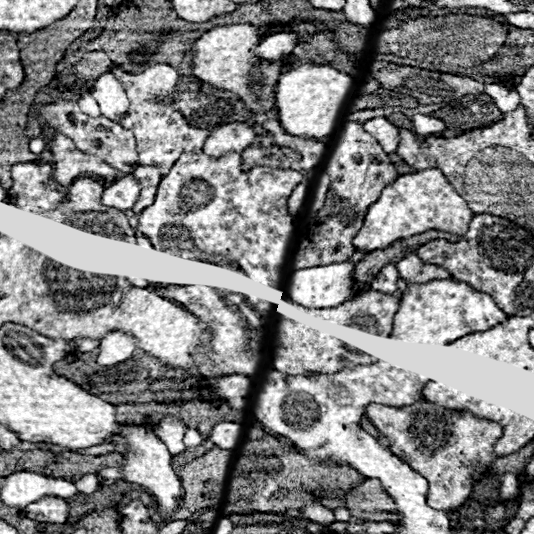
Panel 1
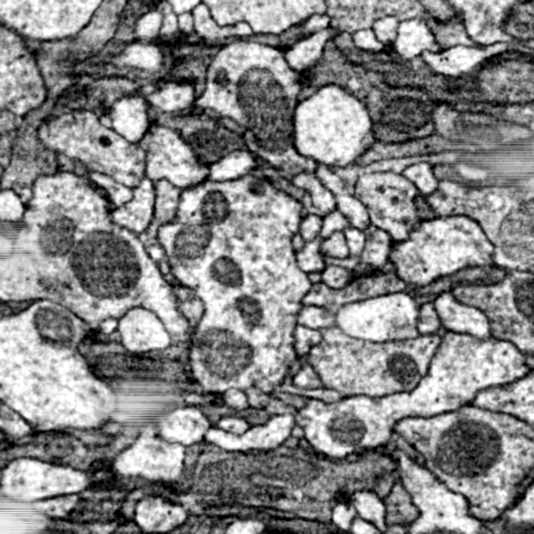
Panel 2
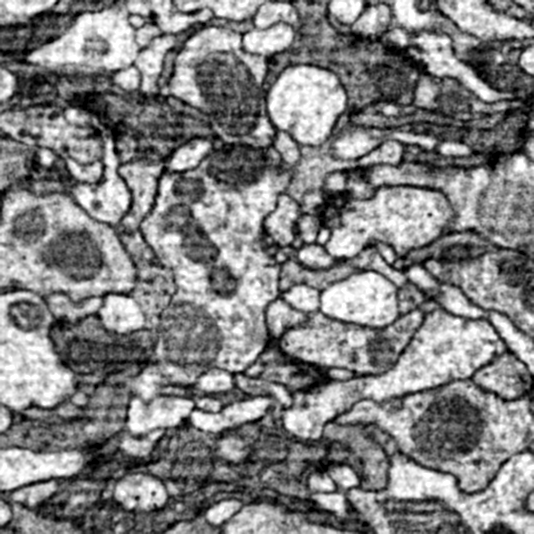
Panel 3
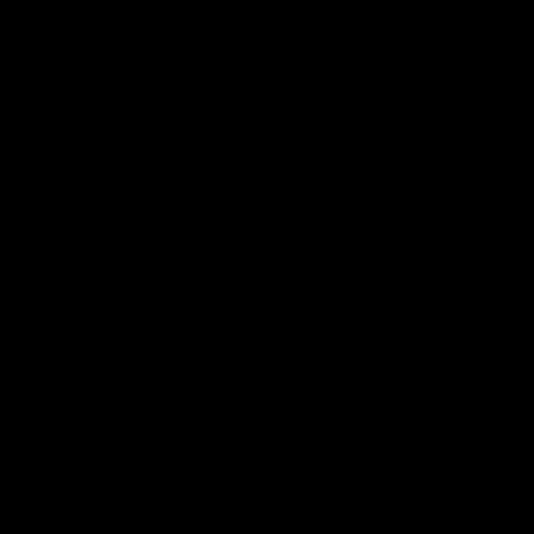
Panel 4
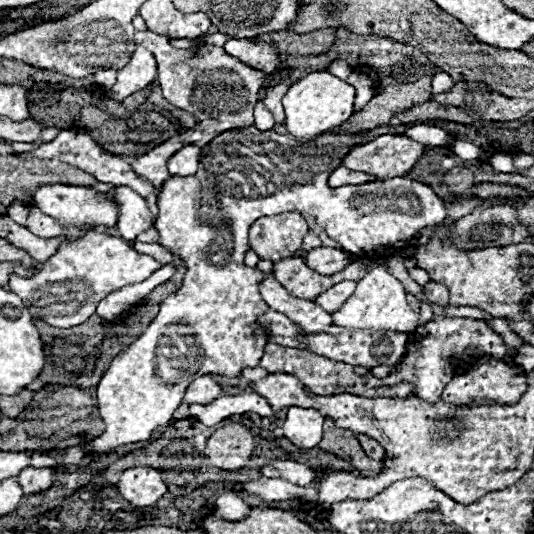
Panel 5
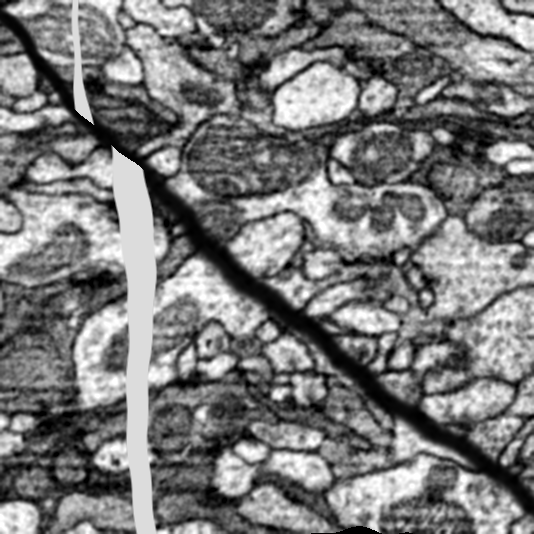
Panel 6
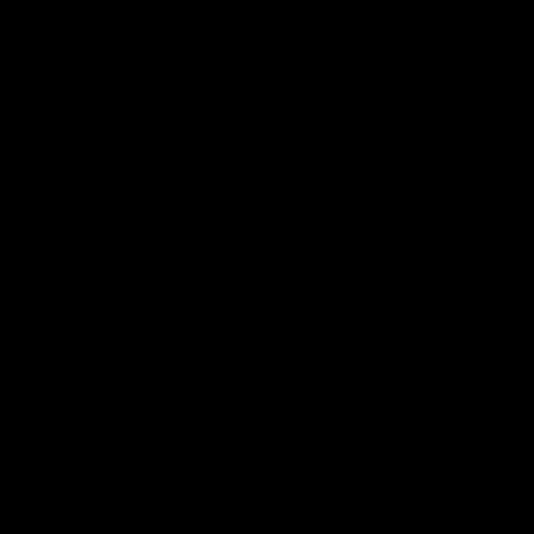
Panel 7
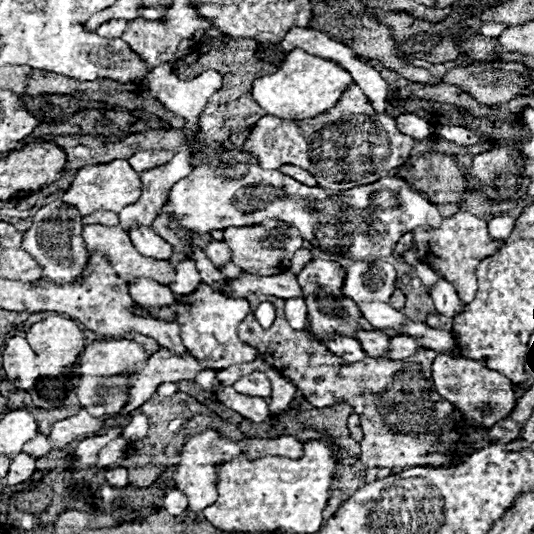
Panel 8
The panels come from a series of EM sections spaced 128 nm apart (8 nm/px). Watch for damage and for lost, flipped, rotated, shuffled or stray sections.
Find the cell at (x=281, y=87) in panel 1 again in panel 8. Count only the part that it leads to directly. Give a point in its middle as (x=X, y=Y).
(x=305, y=87)

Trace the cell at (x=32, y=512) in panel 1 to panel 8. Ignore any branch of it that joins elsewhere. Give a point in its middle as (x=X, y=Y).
(x=23, y=467)

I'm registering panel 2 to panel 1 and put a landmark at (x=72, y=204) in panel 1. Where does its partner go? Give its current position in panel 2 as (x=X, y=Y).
(x=88, y=222)

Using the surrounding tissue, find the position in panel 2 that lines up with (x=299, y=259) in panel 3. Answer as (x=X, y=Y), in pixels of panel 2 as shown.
(x=325, y=278)

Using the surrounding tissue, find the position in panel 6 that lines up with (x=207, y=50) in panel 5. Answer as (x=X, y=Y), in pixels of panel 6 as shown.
(x=192, y=48)

